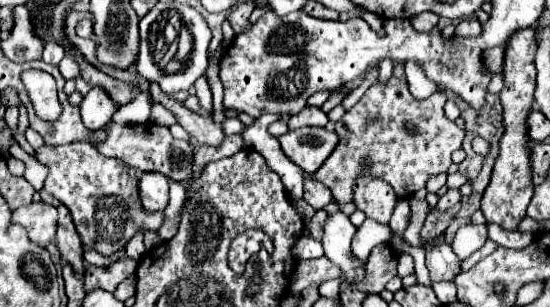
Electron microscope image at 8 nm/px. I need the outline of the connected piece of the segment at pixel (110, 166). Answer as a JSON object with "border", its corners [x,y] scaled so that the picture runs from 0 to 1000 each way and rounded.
{"border":[[[127,463],[98,482],[76,476],[62,508],[73,534],[87,541],[80,619],[127,684],[149,788],[185,834],[225,814],[251,749],[284,756],[291,743],[298,697],[262,691],[251,632],[251,567],[236,541],[225,541],[225,528],[185,508],[160,463]]]}

